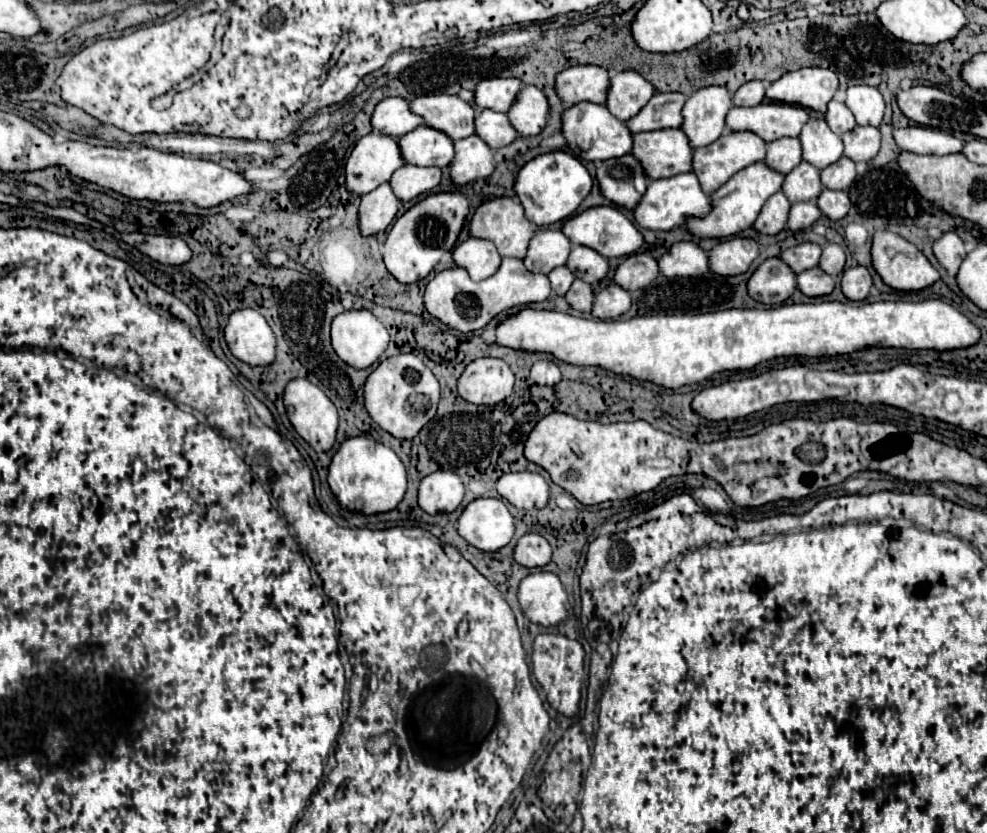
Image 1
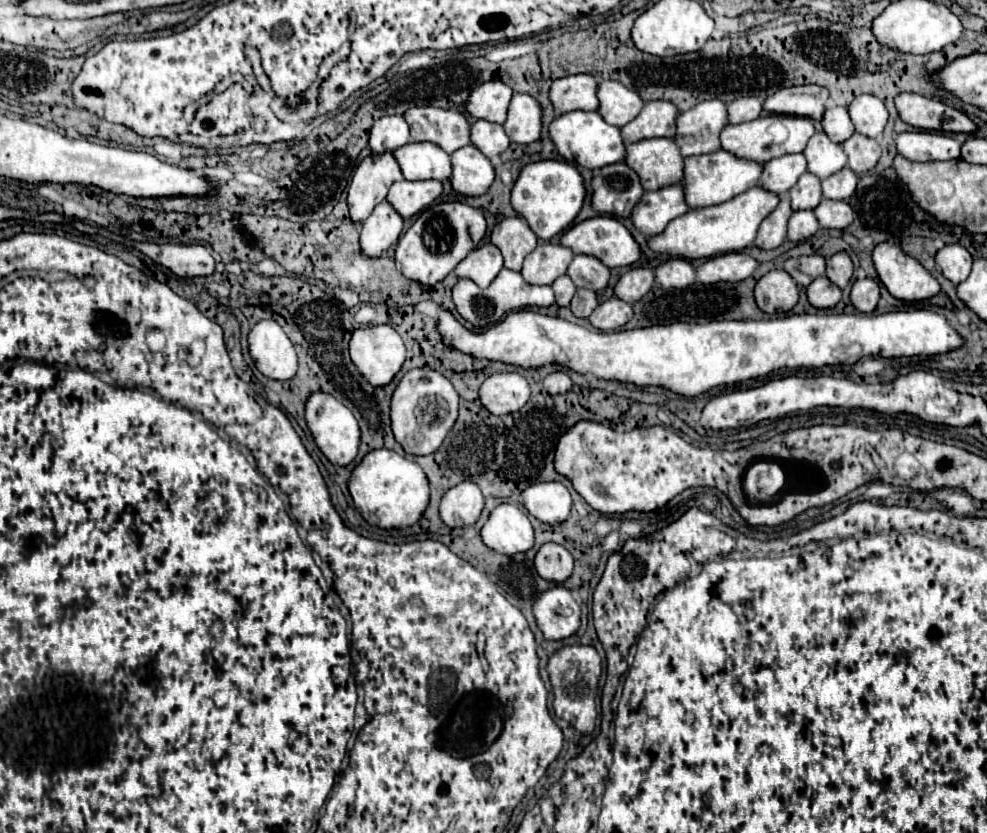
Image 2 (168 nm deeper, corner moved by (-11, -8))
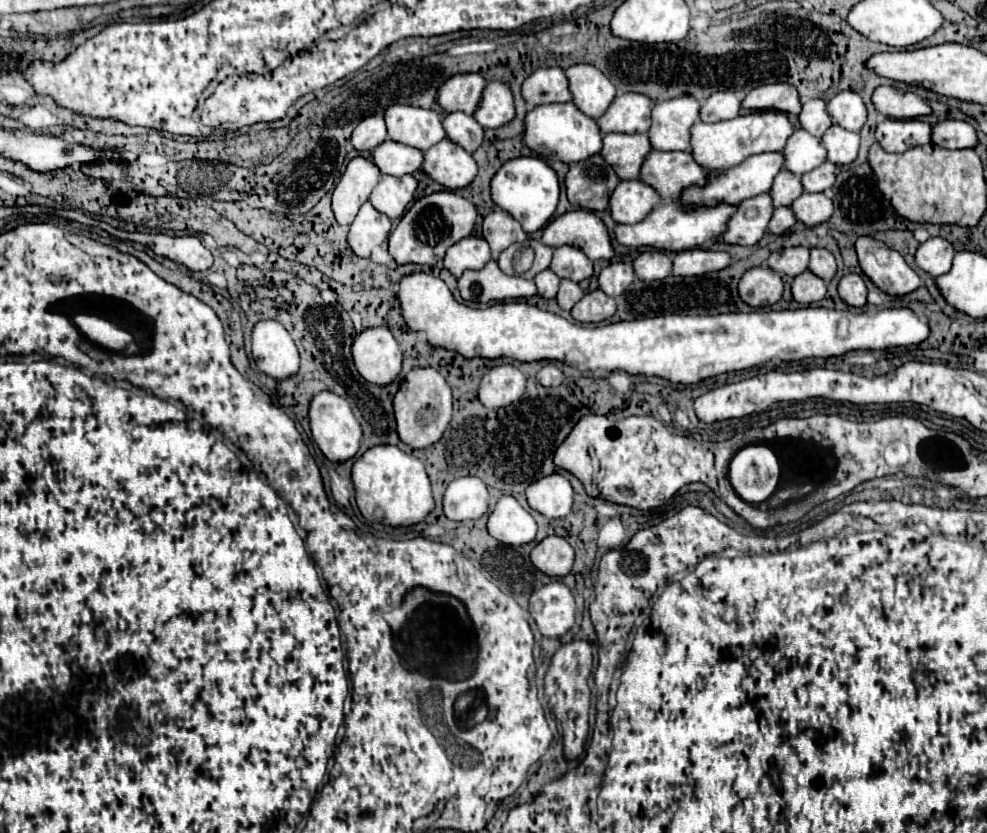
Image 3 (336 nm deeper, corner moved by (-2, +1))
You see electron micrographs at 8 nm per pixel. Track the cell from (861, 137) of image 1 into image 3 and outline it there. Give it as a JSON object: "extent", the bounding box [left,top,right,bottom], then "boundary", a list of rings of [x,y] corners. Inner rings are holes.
{"extent":[821,125,859,165],"boundary":[[[831,125],[829,131],[825,131],[825,135],[821,137],[821,143],[825,143],[827,161],[835,165],[847,165],[853,163],[857,157],[859,135],[839,125]]]}

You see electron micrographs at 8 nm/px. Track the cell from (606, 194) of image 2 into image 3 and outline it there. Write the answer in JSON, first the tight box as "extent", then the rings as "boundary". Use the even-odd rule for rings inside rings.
{"extent":[565,155,619,211],"boundary":[[[593,155],[585,161],[571,163],[565,175],[567,199],[571,205],[579,205],[589,211],[605,211],[609,197],[617,187],[619,177],[601,155]]]}

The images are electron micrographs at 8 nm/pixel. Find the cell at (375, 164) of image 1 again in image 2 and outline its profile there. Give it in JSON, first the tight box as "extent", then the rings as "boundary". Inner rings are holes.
{"extent":[348,152,402,224],"boundary":[[[392,152],[366,156],[356,168],[348,190],[350,218],[356,224],[364,222],[372,214],[374,206],[386,198],[396,180],[402,180],[402,170]]]}

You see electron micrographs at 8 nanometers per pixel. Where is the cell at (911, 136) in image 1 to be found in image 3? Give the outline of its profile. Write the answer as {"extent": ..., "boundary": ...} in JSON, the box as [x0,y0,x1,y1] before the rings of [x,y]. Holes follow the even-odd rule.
{"extent":[875,119,931,153],"boundary":[[[883,119],[877,123],[875,139],[889,153],[903,153],[911,147],[931,143],[931,125],[917,119]]]}

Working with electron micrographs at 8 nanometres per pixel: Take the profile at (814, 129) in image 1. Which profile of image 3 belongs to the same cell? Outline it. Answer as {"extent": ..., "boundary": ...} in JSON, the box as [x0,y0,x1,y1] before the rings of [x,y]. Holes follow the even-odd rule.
{"extent":[781,129,827,175],"boundary":[[[803,129],[793,131],[793,135],[787,139],[781,153],[785,155],[783,169],[793,171],[795,175],[803,175],[807,171],[813,171],[815,167],[819,167],[827,159],[821,139],[809,135]]]}

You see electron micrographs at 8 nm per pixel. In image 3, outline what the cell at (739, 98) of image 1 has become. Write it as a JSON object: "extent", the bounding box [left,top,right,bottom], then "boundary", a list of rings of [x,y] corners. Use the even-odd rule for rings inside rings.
{"extent":[701,91,741,123],"boundary":[[[733,91],[713,93],[701,107],[701,121],[715,123],[723,119],[733,119],[741,113],[741,99]]]}

